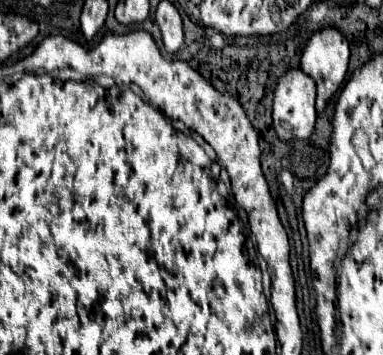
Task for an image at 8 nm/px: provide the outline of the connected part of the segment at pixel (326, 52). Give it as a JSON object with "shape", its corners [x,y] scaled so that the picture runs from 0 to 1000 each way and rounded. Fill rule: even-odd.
{"shape":[[[849,82],[833,93],[817,93],[802,132],[786,149],[786,194],[822,223],[828,239],[828,318],[843,318],[859,296],[859,285],[875,279],[875,268],[896,251],[906,189],[911,189],[911,121],[880,82]]]}

